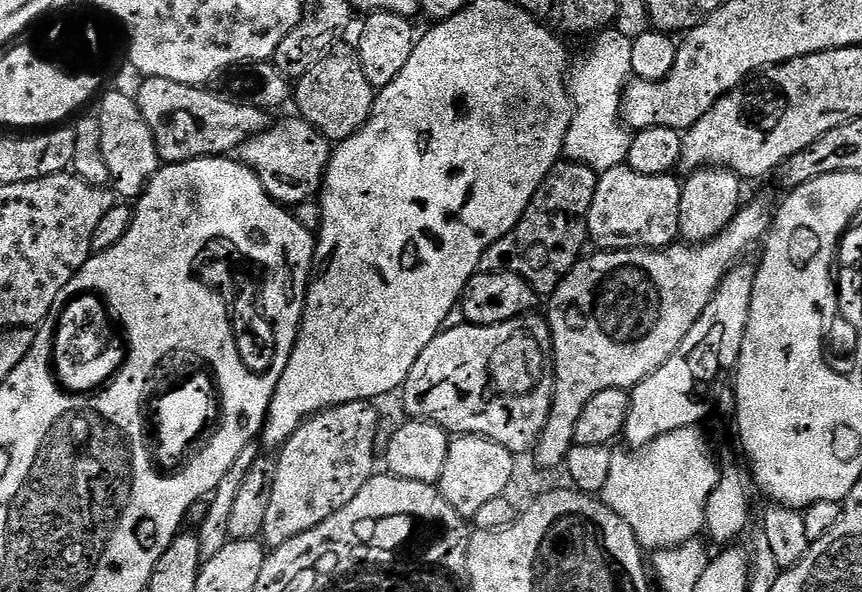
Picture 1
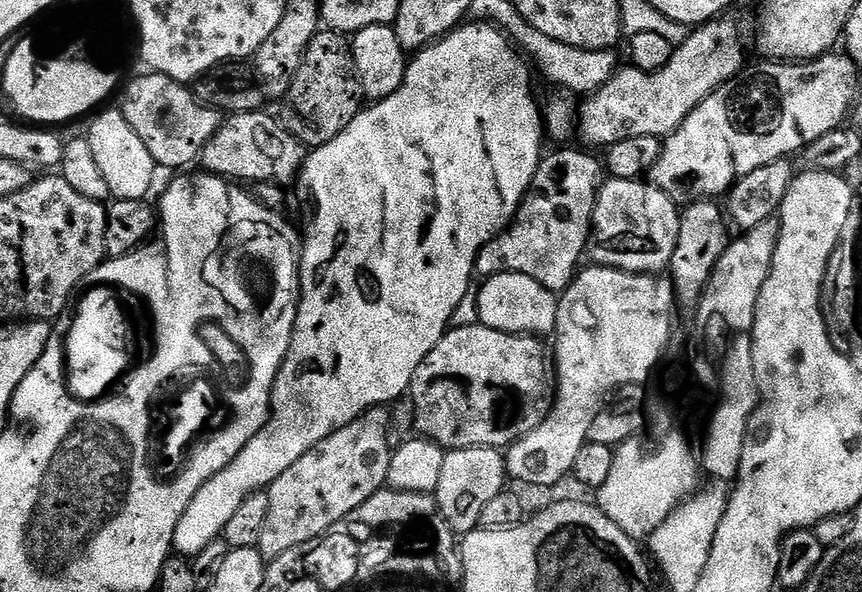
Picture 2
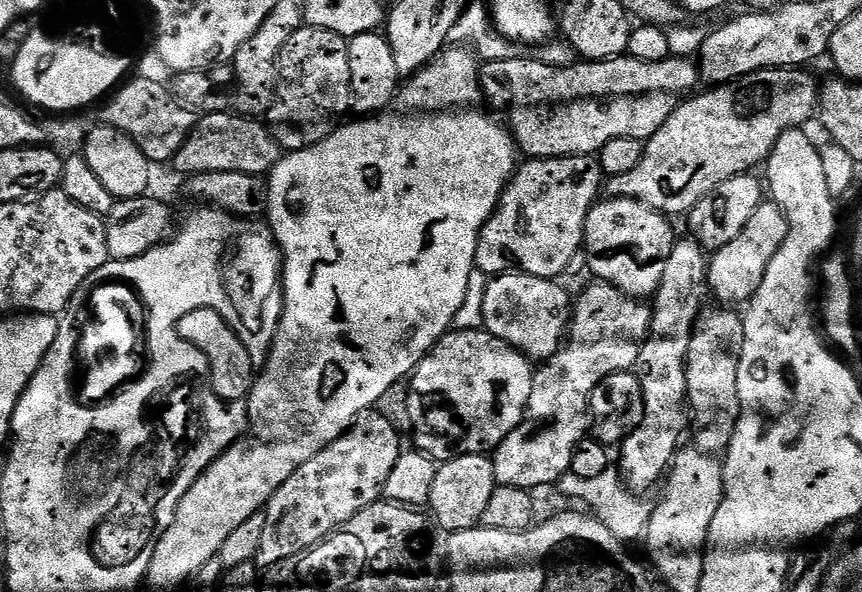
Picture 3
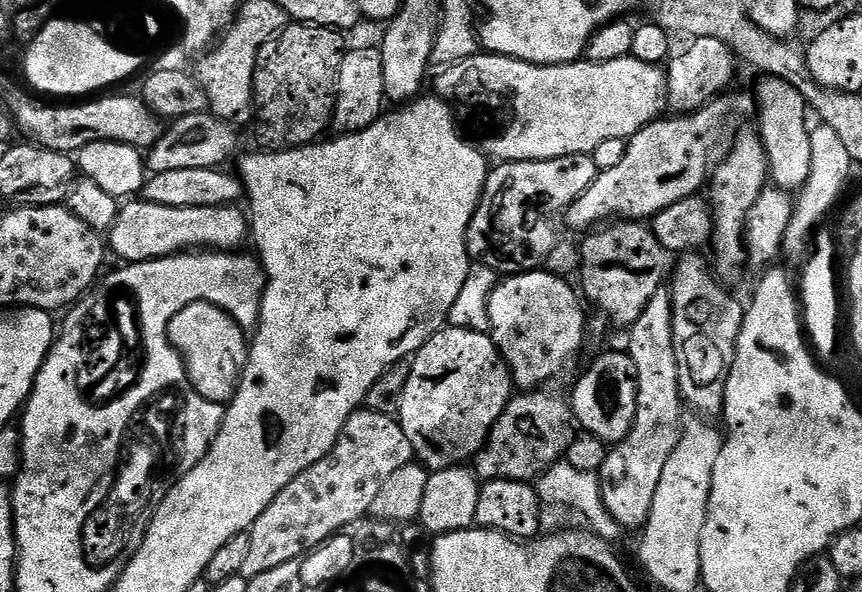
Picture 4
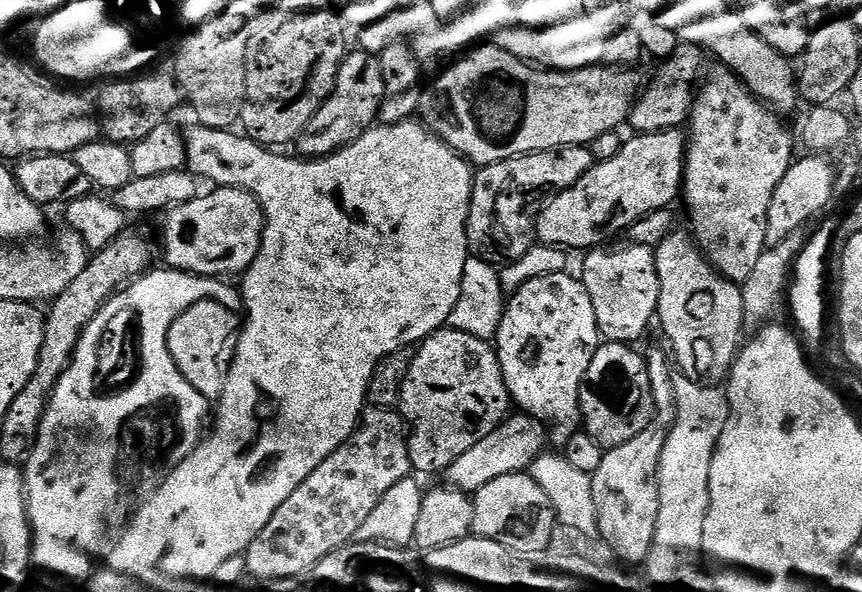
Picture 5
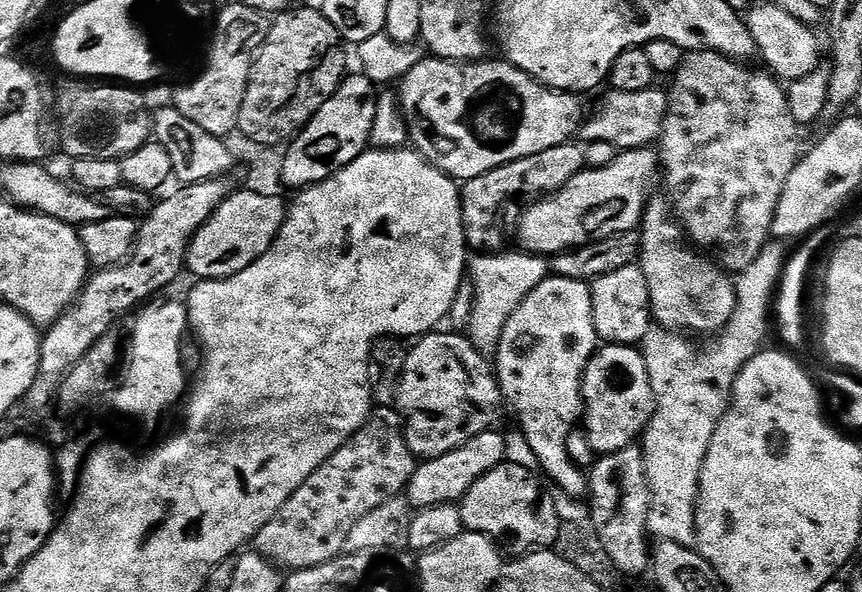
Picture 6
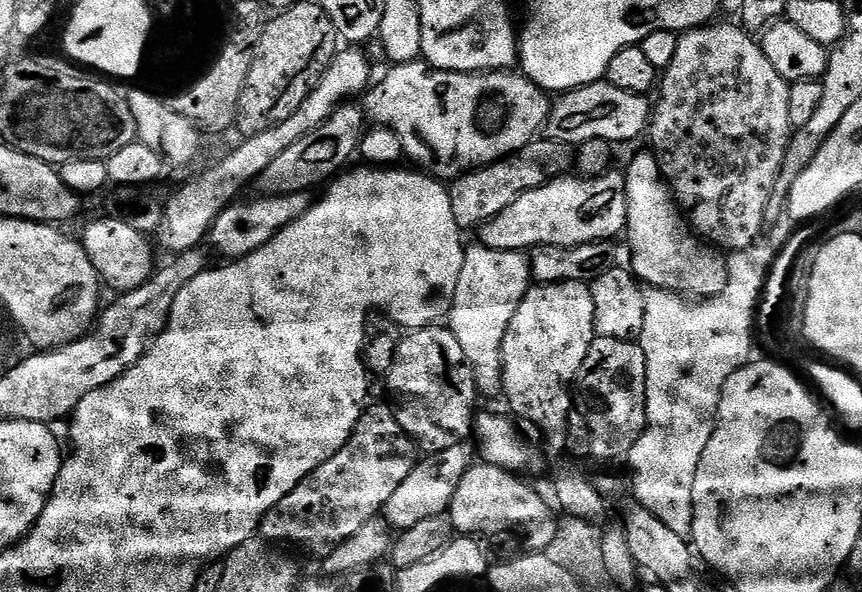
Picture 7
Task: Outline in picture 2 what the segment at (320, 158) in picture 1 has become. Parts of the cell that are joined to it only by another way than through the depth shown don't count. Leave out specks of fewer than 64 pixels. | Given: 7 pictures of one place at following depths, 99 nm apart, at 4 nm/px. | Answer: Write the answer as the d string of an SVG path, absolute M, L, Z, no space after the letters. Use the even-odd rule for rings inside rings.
M267 111L234 112L221 123L220 129L206 142L204 152L200 155L199 163L203 171L212 172L215 176L223 176L232 182L252 180L253 185L272 183L277 186L291 185L299 177L300 167L304 164L306 155L305 145L301 144L300 137L295 131L283 128L272 116L267 116Z

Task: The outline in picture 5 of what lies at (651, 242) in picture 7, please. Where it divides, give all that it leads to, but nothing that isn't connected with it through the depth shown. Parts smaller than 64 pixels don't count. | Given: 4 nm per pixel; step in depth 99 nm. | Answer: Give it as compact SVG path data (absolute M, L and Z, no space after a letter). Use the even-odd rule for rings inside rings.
M673 231L654 250L660 283L660 297L656 307L658 328L660 324L665 338L672 343L671 355L679 369L681 366L684 370L685 377L695 378L700 382L724 382L732 371L732 364L736 361L745 339L744 293L739 283L727 280L709 264L707 256L700 251L695 239L685 232Z

